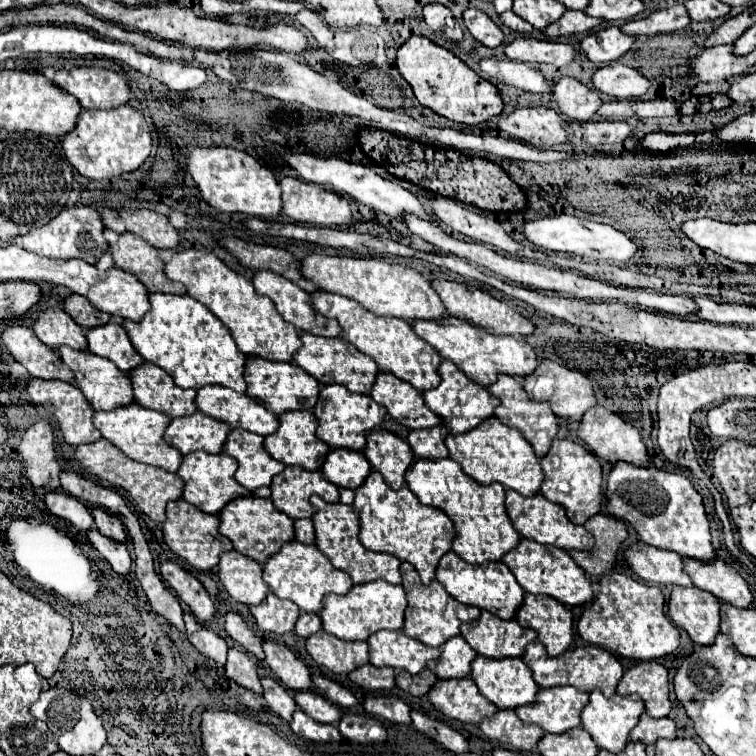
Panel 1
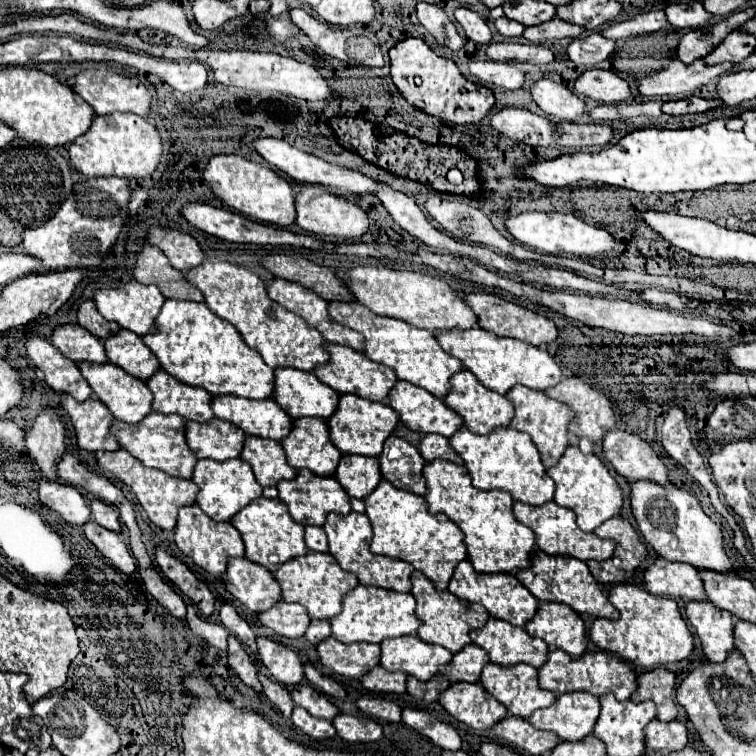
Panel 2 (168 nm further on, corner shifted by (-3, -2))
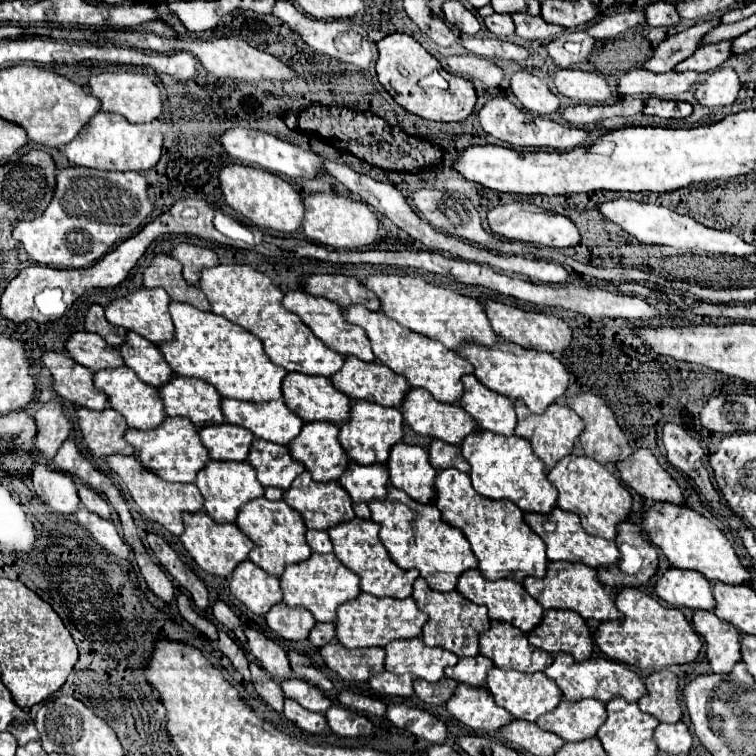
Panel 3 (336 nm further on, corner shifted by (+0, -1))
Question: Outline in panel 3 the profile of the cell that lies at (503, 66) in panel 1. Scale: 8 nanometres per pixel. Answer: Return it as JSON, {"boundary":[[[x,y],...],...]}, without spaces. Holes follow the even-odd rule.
{"boundary":[[[454,55],[454,57],[448,57],[446,61],[452,73],[468,79],[480,79],[488,87],[500,87],[500,83],[504,81],[504,71],[484,57]]]}

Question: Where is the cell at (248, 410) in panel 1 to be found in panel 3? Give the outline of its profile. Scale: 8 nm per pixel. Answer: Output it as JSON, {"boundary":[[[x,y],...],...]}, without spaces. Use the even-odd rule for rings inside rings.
{"boundary":[[[224,399],[222,411],[228,423],[246,427],[258,439],[288,445],[302,431],[304,421],[286,407],[284,401],[244,403],[238,399]]]}

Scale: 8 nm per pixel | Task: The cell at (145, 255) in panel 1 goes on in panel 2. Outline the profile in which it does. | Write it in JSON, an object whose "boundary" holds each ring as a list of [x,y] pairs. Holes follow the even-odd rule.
{"boundary":[[[145,244],[135,254],[133,278],[141,284],[155,284],[165,298],[203,302],[201,292],[195,286],[187,284],[185,274],[181,270],[173,268],[157,246]]]}

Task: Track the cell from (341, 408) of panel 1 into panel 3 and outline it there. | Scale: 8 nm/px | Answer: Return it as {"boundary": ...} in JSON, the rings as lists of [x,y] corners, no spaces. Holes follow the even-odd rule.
{"boundary":[[[356,401],[352,405],[350,421],[340,427],[340,443],[348,457],[356,463],[372,465],[372,463],[386,463],[390,449],[402,441],[404,437],[404,419],[398,409],[388,409],[370,401]]]}

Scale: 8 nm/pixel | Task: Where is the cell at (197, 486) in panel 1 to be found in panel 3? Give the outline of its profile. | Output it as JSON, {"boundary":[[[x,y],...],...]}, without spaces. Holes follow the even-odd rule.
{"boundary":[[[210,461],[196,479],[196,485],[204,497],[204,509],[206,513],[218,521],[218,523],[234,523],[238,509],[264,495],[264,487],[260,485],[260,481],[256,479],[256,471],[250,463],[238,463],[238,461]]]}

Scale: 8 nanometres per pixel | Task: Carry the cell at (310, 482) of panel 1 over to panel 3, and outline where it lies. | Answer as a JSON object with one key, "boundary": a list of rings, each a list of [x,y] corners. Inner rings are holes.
{"boundary":[[[304,471],[288,491],[284,501],[302,515],[308,529],[330,529],[340,521],[354,519],[352,499],[340,487],[340,483],[318,483]]]}

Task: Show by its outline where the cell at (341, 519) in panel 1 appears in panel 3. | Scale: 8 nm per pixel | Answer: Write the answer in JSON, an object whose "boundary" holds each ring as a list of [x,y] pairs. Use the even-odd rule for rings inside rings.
{"boundary":[[[354,517],[352,521],[342,521],[342,523],[334,525],[332,529],[328,529],[328,535],[332,539],[334,553],[342,561],[342,565],[346,565],[356,575],[360,575],[360,579],[362,579],[362,591],[364,593],[370,593],[374,597],[406,599],[406,597],[412,595],[412,585],[420,577],[420,573],[416,569],[410,569],[410,571],[400,569],[392,561],[392,557],[388,555],[386,547],[380,543],[378,531],[380,531],[380,525],[374,523],[372,519]]]}

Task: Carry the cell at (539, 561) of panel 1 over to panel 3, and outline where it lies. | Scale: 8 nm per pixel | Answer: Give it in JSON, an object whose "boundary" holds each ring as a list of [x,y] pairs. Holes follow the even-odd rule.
{"boundary":[[[550,563],[544,579],[528,577],[524,579],[524,587],[544,609],[570,609],[580,613],[584,619],[596,621],[620,619],[620,611],[604,591],[604,585],[598,581],[598,571],[584,567],[582,563]]]}

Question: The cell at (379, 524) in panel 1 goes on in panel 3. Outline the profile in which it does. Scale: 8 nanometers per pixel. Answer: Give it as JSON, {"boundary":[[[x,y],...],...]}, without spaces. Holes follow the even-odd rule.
{"boundary":[[[392,487],[384,503],[368,503],[372,521],[380,525],[380,541],[388,549],[394,563],[402,569],[418,569],[434,591],[454,591],[464,571],[476,569],[478,559],[474,557],[468,539],[456,529],[442,521],[436,505],[416,503],[404,491]]]}

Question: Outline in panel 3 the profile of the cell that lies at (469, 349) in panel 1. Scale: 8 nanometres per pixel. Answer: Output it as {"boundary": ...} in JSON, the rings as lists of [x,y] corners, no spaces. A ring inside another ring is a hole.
{"boundary":[[[504,343],[496,345],[492,349],[488,347],[476,347],[470,345],[462,347],[458,351],[462,357],[466,357],[474,365],[474,375],[478,377],[480,383],[490,387],[492,391],[498,391],[500,395],[506,395],[508,399],[522,399],[532,413],[544,413],[548,405],[556,403],[568,389],[568,371],[566,367],[550,353],[542,351],[528,351],[522,347],[516,347],[514,343]]]}

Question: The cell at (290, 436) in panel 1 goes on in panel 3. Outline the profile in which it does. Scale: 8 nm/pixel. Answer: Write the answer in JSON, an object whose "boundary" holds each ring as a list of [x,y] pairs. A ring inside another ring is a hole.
{"boundary":[[[306,423],[288,447],[292,457],[304,463],[316,481],[338,481],[350,463],[338,441],[338,425],[334,423]]]}

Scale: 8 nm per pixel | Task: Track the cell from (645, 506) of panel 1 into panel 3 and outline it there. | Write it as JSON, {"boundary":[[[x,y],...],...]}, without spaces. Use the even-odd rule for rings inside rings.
{"boundary":[[[644,503],[642,527],[646,529],[650,541],[664,551],[672,567],[690,569],[702,573],[710,583],[722,581],[728,585],[742,585],[750,581],[750,573],[740,563],[726,535],[704,515],[696,513],[688,505],[674,503]]]}

